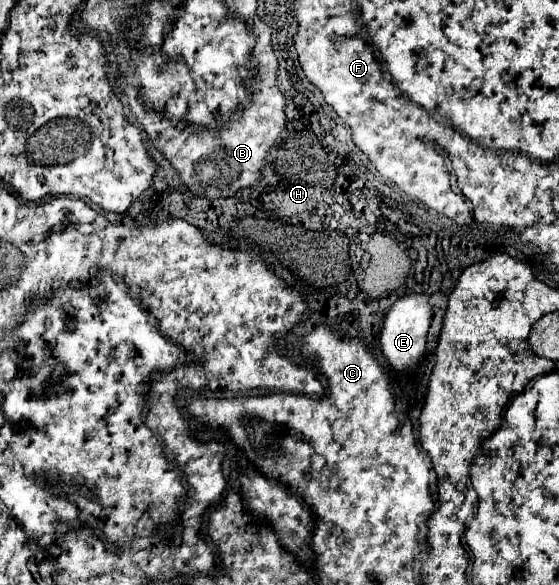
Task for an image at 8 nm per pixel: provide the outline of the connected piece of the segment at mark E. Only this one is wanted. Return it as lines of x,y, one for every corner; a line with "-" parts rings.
406,294
400,300
396,300
396,304
390,308
380,334
380,346
382,346
382,354
388,360
388,366
394,372
402,374
418,364
426,348
426,334
430,328
430,320
432,320
432,310
426,296
422,294

